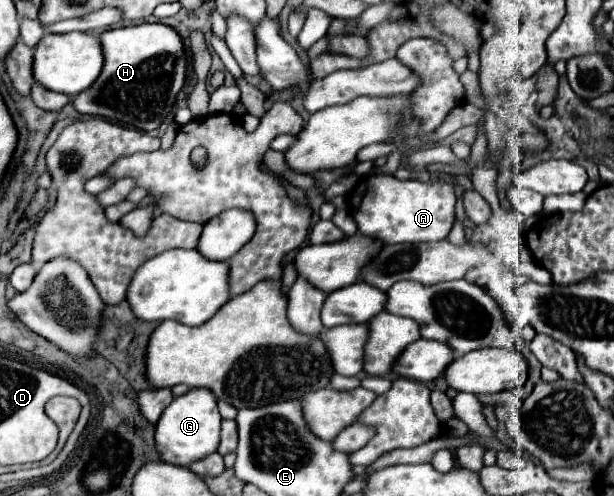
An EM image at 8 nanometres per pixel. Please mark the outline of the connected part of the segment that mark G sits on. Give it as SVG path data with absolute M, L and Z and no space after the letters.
M190 389L186 395L176 397L162 413L156 423L156 451L164 463L188 467L194 461L216 453L220 443L220 413L216 407L216 399L212 391L206 389Z

